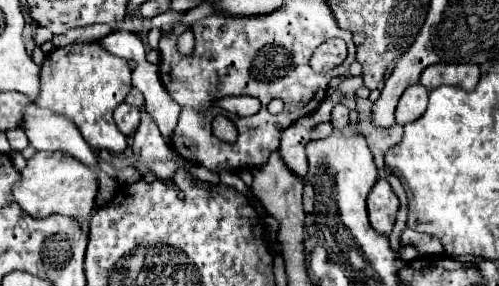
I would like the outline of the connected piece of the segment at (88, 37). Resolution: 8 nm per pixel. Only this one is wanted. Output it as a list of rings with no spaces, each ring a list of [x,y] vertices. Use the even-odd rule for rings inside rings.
[[[90,25],[90,27],[82,27],[82,29],[70,29],[64,35],[56,35],[52,39],[52,45],[66,47],[66,45],[74,45],[74,43],[96,43],[110,33],[112,31],[106,25]]]

